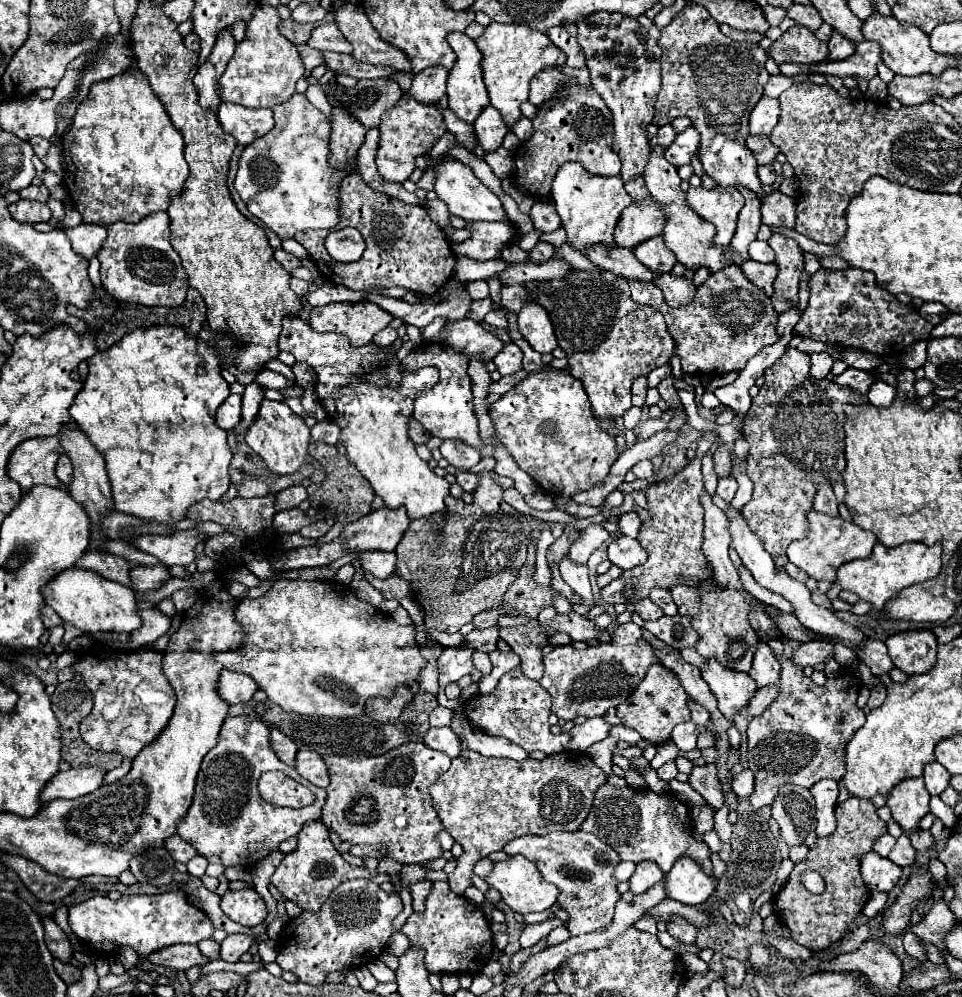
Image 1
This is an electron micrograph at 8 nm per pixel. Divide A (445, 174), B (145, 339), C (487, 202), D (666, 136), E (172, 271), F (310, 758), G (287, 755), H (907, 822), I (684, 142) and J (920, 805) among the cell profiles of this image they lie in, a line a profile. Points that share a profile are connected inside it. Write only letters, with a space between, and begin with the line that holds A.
A C
B
D
E
F
G
H J
I

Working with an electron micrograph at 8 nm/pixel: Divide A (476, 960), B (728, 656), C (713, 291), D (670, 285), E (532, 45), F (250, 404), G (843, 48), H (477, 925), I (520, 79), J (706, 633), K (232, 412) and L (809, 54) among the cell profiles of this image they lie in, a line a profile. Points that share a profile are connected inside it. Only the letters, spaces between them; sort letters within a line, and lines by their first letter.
A H
B J
C
D
E I
F
G
K
L

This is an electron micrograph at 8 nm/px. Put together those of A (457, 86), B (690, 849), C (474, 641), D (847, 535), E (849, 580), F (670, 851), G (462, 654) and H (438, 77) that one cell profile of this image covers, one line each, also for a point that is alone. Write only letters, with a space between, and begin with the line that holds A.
A
B F
C
D
E
G
H

